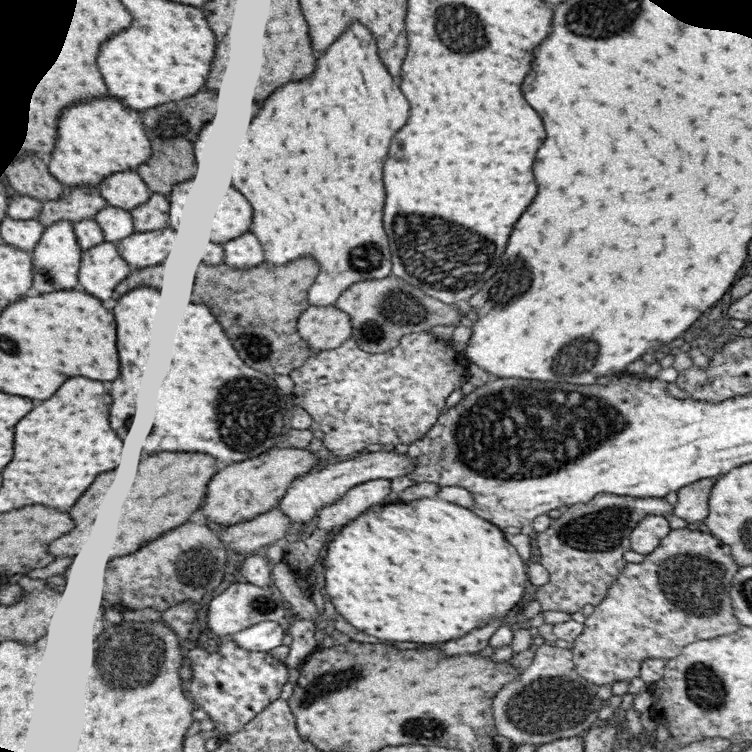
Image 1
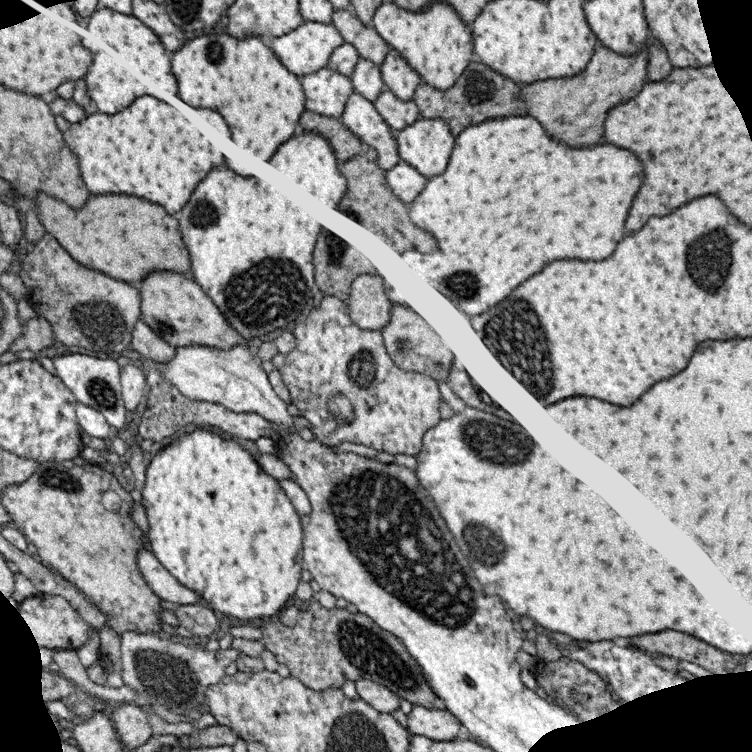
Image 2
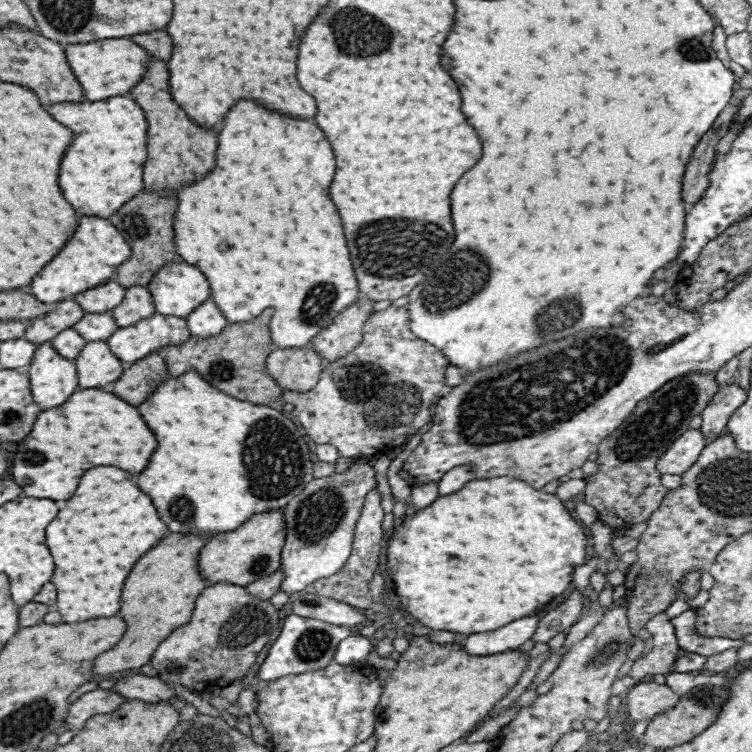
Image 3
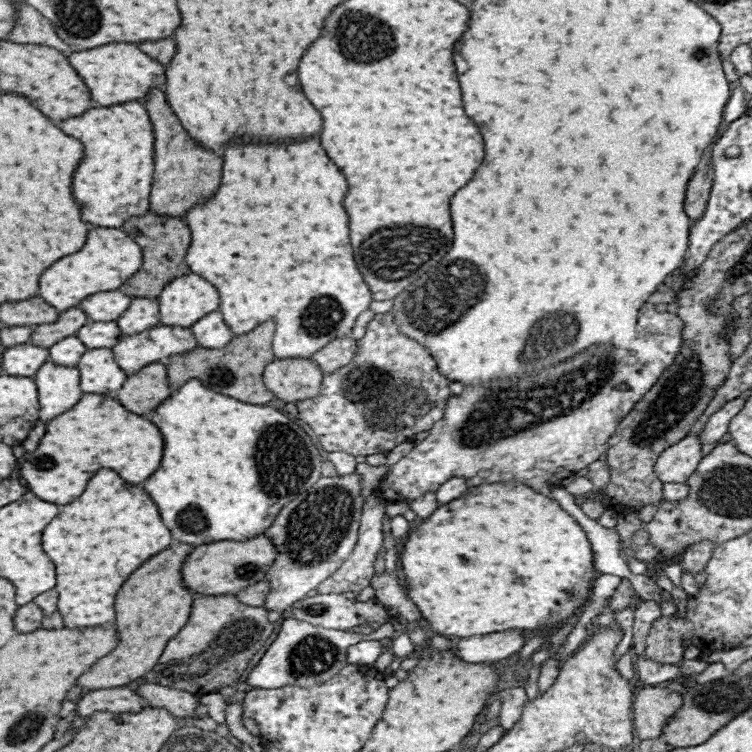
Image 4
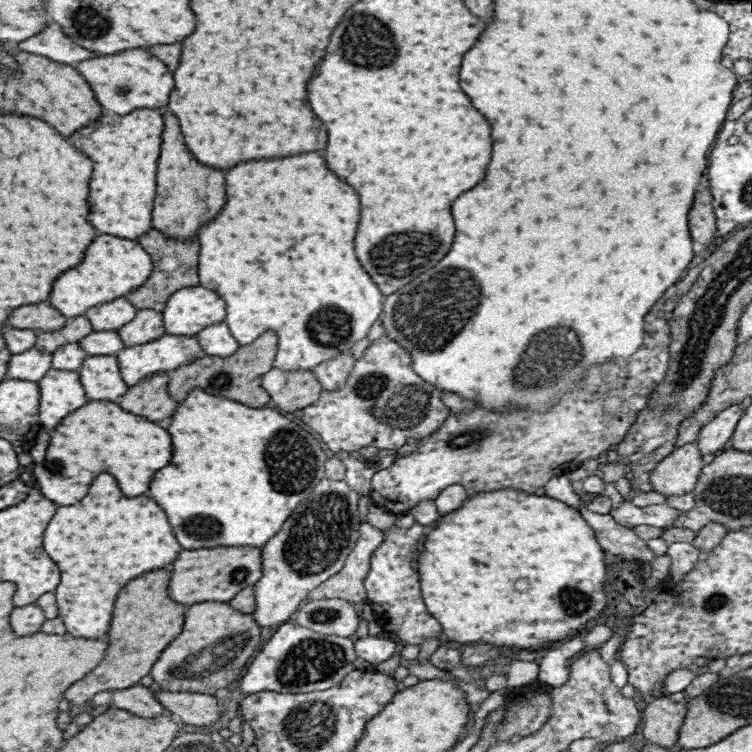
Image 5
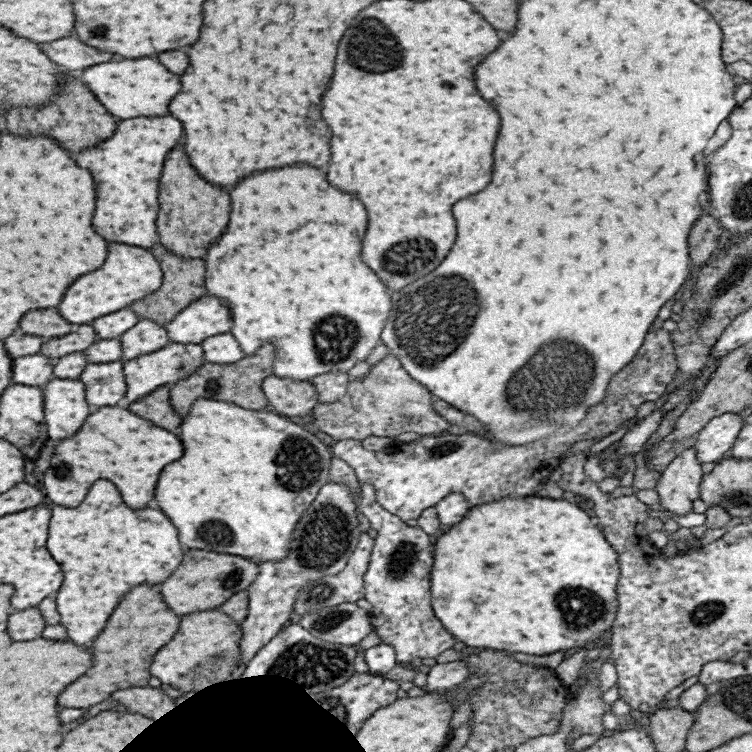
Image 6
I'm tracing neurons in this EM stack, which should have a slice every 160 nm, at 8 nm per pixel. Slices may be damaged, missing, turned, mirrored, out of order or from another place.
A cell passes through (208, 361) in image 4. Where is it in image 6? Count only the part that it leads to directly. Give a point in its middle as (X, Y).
(239, 383)

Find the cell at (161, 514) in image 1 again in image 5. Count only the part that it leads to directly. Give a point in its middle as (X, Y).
(144, 621)

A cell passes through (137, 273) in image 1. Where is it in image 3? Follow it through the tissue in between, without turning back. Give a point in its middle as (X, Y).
(138, 379)

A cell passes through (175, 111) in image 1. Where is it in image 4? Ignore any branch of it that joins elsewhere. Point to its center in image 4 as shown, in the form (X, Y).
(164, 241)

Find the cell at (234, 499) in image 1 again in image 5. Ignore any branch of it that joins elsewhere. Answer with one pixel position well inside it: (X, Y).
(201, 575)

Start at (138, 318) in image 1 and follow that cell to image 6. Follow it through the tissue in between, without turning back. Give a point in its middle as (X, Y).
(245, 477)

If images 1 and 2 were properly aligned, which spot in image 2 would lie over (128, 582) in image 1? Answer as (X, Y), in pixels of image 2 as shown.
(59, 272)

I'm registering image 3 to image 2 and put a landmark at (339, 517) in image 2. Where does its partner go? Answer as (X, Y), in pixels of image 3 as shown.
(494, 435)

